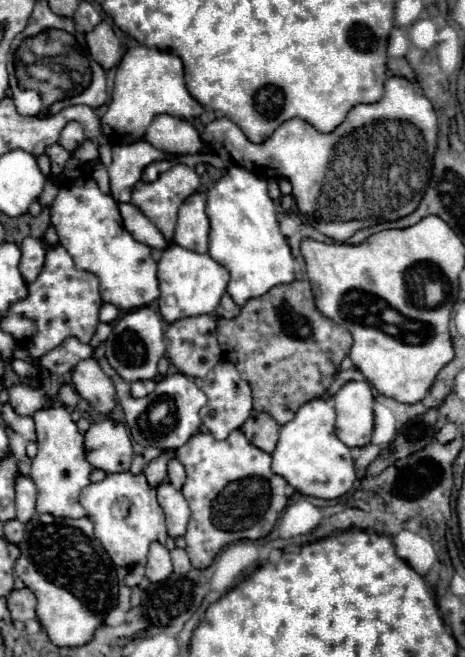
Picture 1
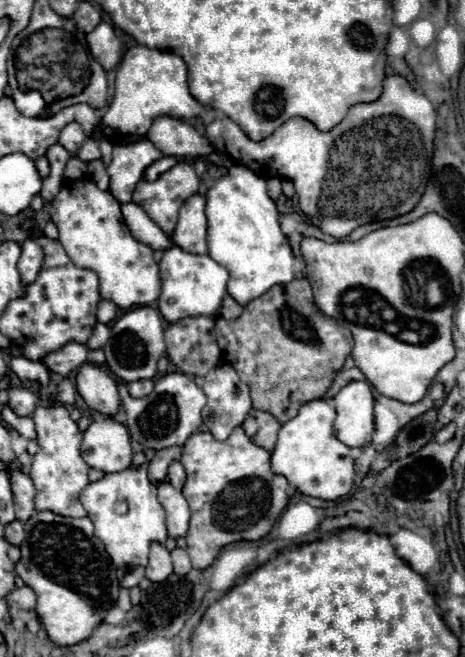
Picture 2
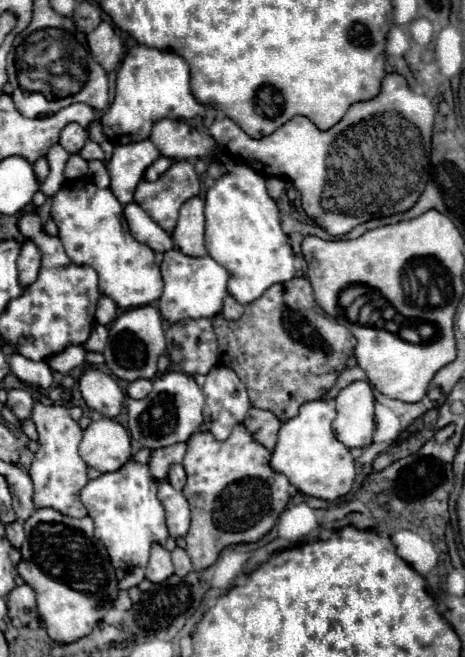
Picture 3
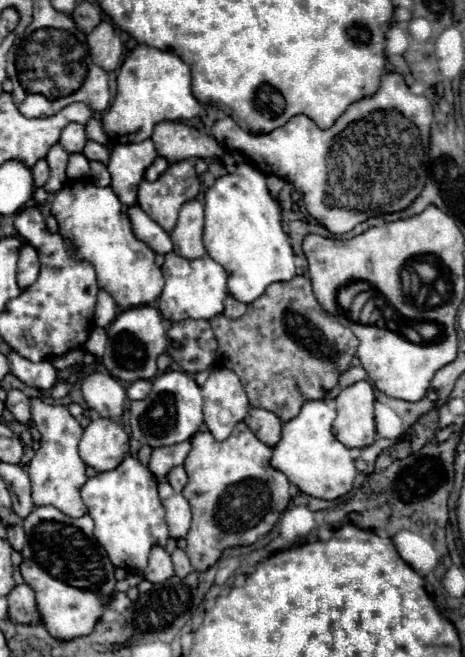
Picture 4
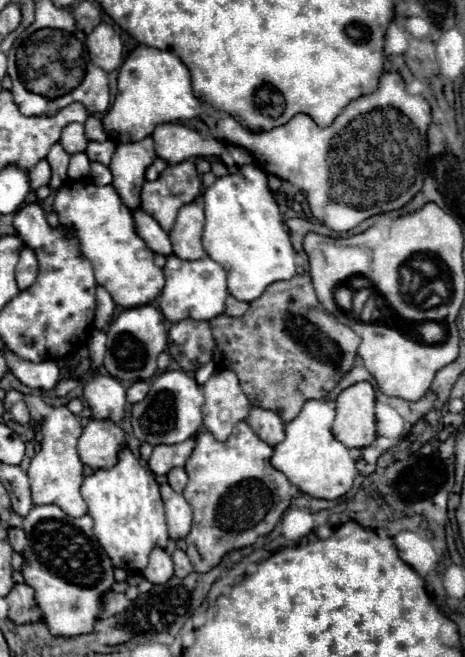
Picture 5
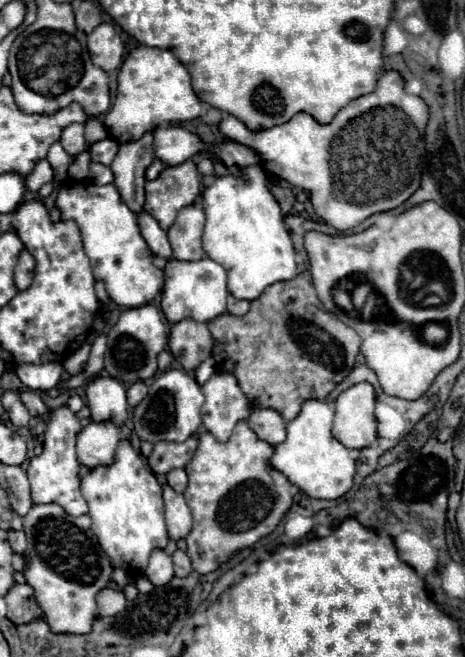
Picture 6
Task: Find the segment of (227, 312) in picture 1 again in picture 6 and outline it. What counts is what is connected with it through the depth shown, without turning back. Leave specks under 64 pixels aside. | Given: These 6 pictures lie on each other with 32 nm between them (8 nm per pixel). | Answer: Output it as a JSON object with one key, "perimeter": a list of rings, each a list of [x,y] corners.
{"perimeter":[[[228,296],[228,314],[232,316],[244,316],[250,308],[250,302],[248,300],[238,300],[234,296]]]}

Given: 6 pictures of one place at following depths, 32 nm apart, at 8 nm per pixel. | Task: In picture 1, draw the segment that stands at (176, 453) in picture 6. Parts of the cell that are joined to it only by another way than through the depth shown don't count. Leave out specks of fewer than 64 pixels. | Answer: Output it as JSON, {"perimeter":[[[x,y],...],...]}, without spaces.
{"perimeter":[[[164,452],[160,458],[156,458],[156,460],[152,460],[150,464],[146,464],[144,476],[146,476],[146,482],[148,482],[152,488],[156,488],[160,482],[166,480],[166,464],[168,464],[170,458],[172,458],[172,454],[170,454],[170,452]]]}

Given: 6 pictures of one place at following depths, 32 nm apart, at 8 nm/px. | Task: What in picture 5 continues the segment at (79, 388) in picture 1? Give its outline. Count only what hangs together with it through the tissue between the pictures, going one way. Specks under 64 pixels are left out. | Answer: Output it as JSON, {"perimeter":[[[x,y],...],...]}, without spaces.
{"perimeter":[[[96,374],[84,382],[84,398],[98,420],[120,422],[126,412],[126,390],[124,386],[106,374]]]}

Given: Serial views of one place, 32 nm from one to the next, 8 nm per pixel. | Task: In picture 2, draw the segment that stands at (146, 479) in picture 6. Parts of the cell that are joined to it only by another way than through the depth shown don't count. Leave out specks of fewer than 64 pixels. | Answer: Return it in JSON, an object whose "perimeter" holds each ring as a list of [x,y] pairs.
{"perimeter":[[[126,468],[124,472],[106,474],[98,482],[90,482],[82,494],[80,502],[94,522],[96,538],[102,540],[108,556],[116,568],[134,568],[148,564],[148,550],[152,542],[164,544],[168,538],[164,524],[164,508],[156,498],[156,486],[148,480],[144,468]]]}

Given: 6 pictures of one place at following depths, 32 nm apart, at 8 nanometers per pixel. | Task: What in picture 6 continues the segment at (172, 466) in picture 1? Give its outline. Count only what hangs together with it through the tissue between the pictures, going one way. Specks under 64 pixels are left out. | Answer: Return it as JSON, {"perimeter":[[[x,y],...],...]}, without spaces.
{"perimeter":[[[176,468],[176,470],[168,472],[166,478],[168,478],[168,484],[170,484],[178,494],[184,492],[184,488],[186,488],[186,484],[188,484],[188,476],[186,476],[186,472],[184,472],[182,468]]]}

